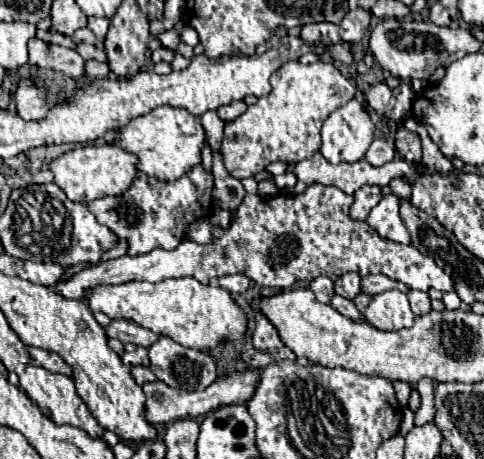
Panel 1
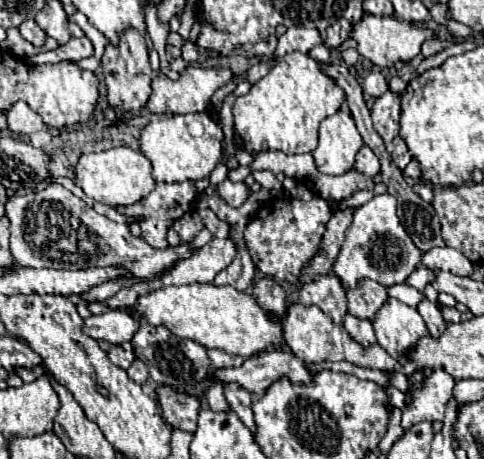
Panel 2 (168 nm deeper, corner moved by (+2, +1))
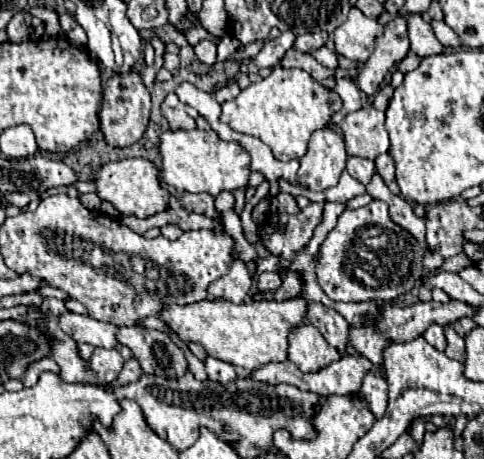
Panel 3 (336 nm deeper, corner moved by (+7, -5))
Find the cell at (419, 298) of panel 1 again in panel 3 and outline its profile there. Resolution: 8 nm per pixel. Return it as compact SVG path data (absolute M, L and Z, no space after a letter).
M431 324L425 332L423 332L423 338L431 344L431 346L435 346L437 350L443 350L445 348L445 336L443 336L443 326L439 326L439 324Z

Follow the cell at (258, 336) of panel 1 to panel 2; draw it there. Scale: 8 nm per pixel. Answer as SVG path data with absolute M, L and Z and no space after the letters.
M268 276L260 278L254 284L254 298L264 310L272 312L274 318L280 318L286 312L286 292L278 282Z

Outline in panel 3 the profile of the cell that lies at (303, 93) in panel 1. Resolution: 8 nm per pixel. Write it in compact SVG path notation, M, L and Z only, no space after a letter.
M277 64L267 78L241 90L235 100L225 102L221 108L221 120L229 124L231 130L259 138L273 150L277 160L299 160L307 152L311 134L319 128L325 128L331 116L341 108L341 98L317 84L307 72Z

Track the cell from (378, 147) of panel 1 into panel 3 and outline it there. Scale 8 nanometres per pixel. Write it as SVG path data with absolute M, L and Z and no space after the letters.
M349 156L347 160L347 172L359 180L361 184L369 184L371 176L375 174L375 162L367 160L367 158L357 158L357 156Z

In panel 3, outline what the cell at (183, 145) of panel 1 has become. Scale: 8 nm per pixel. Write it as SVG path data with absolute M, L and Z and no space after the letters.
M167 130L159 136L159 154L163 160L161 168L161 180L169 186L173 186L177 192L209 192L211 196L217 196L221 190L233 192L239 186L247 186L249 180L249 154L237 144L237 142L225 142L221 140L213 130Z

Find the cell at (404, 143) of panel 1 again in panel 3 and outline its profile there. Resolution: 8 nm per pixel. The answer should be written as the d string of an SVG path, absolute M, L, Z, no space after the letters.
M381 154L375 158L375 166L377 166L377 172L381 174L381 178L385 180L385 184L393 182L395 180L395 162L391 158L391 154Z

